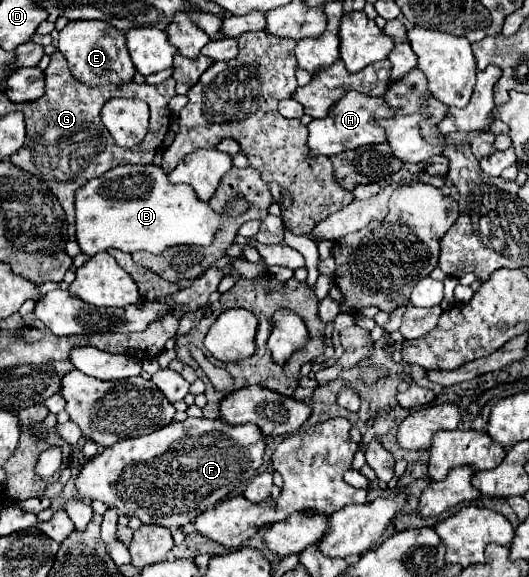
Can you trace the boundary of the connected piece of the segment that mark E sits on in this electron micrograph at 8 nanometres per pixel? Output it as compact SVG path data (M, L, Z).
M100 20L70 22L66 28L60 30L58 50L64 54L74 78L86 86L102 86L102 84L118 86L134 80L136 70L124 42L124 32L116 30L108 22L100 22Z

